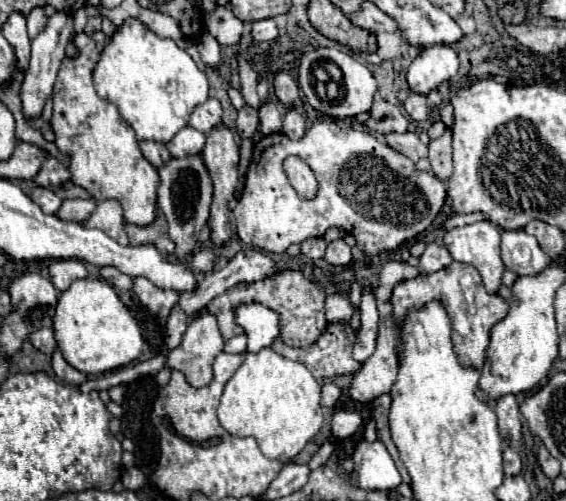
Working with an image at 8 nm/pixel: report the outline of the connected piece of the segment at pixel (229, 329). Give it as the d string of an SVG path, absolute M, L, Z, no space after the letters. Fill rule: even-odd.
M280 270L278 274L264 278L262 282L246 282L242 286L234 286L234 288L226 290L226 294L220 294L218 298L210 300L210 304L206 308L218 318L222 338L230 340L232 336L244 334L242 326L236 324L234 310L240 304L258 302L258 304L278 312L280 326L282 326L282 334L278 336L278 340L282 340L284 344L288 344L292 348L306 348L306 346L314 344L318 340L318 334L322 334L322 330L326 330L326 326L328 326L326 316L324 316L324 300L326 300L326 292L318 280L310 278L302 270Z

